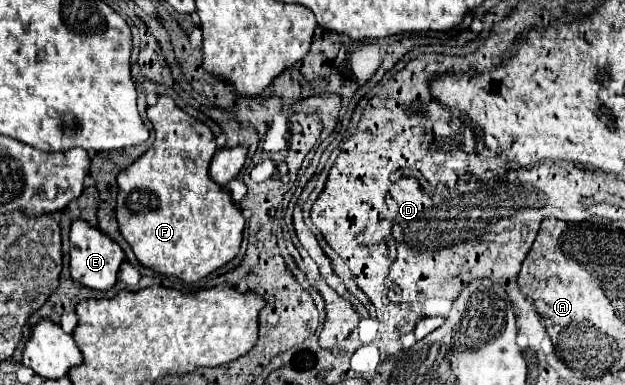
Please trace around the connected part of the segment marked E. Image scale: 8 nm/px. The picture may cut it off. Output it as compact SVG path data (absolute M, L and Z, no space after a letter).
M84 220L72 222L70 230L70 274L74 282L80 282L92 290L110 290L118 280L118 268L124 262L124 250L104 232L90 226Z

